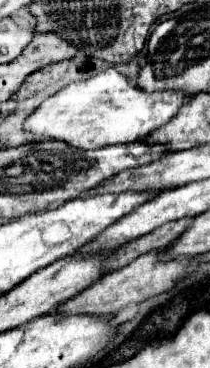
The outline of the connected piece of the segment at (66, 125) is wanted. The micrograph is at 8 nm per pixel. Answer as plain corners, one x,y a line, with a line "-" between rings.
114,67
94,75
92,79
86,81
76,81
70,83
68,87
60,89
56,95
46,99
24,123
24,129
34,133
34,135
44,135
48,139
60,139
68,141
70,145
80,145
84,149
96,149
100,145
114,145
114,143
124,143
124,141
140,141
140,137
148,137
152,131
158,127
166,125
178,111
180,107
190,99
186,91
144,91
138,85
130,83
120,71

